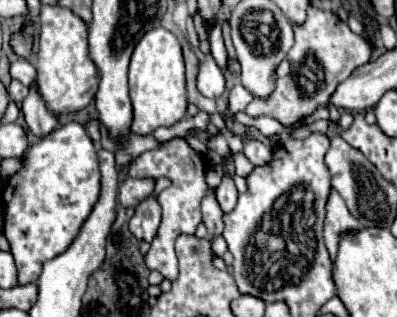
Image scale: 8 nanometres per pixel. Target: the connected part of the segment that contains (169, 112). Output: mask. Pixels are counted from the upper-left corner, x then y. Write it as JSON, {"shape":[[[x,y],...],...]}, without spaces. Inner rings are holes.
{"shape":[[[153,28],[147,32],[131,56],[129,66],[129,96],[133,102],[133,126],[137,134],[153,134],[159,126],[173,126],[187,114],[187,88],[185,66],[179,40],[165,28]]]}

